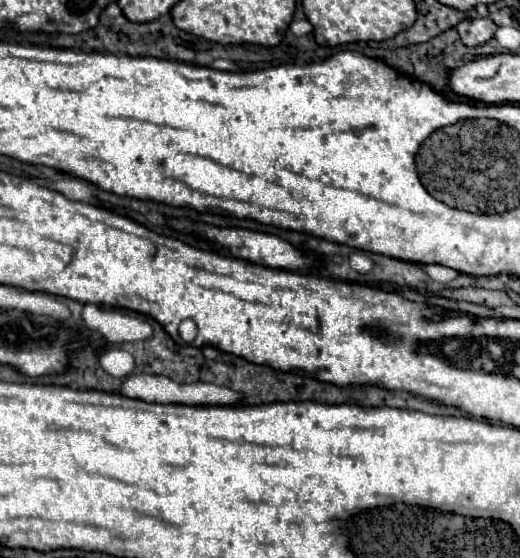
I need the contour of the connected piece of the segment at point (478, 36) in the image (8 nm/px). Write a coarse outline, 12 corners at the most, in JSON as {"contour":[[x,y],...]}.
{"contour":[[464,19],[458,29],[464,45],[480,47],[494,37],[492,19]]}

